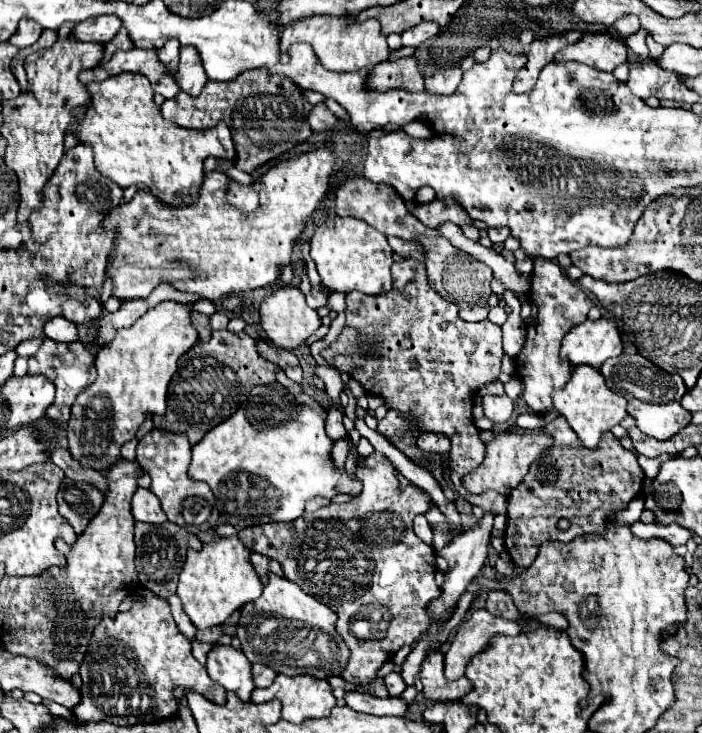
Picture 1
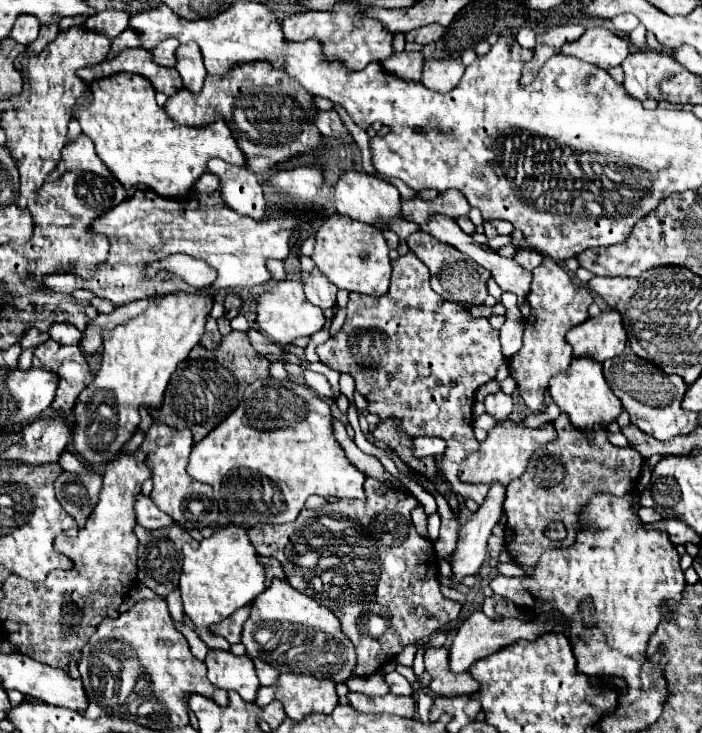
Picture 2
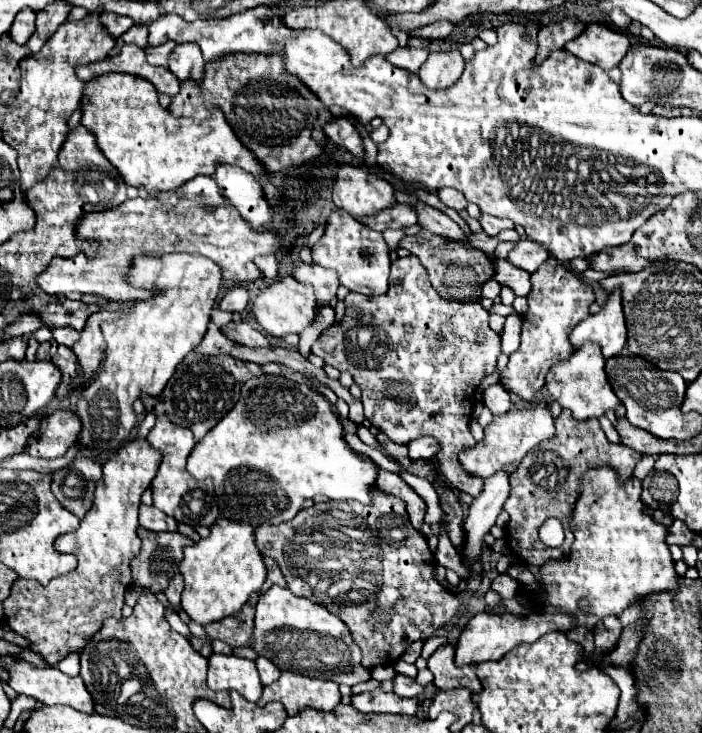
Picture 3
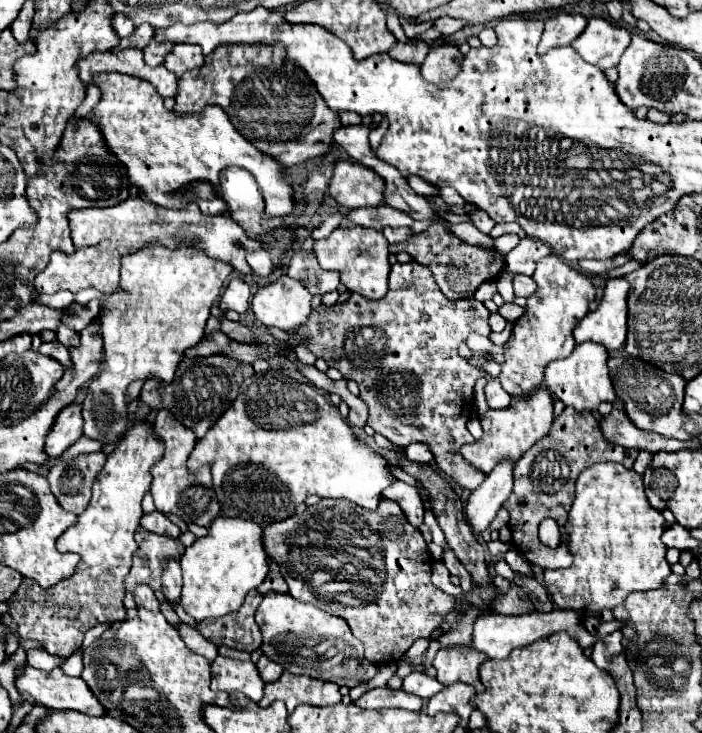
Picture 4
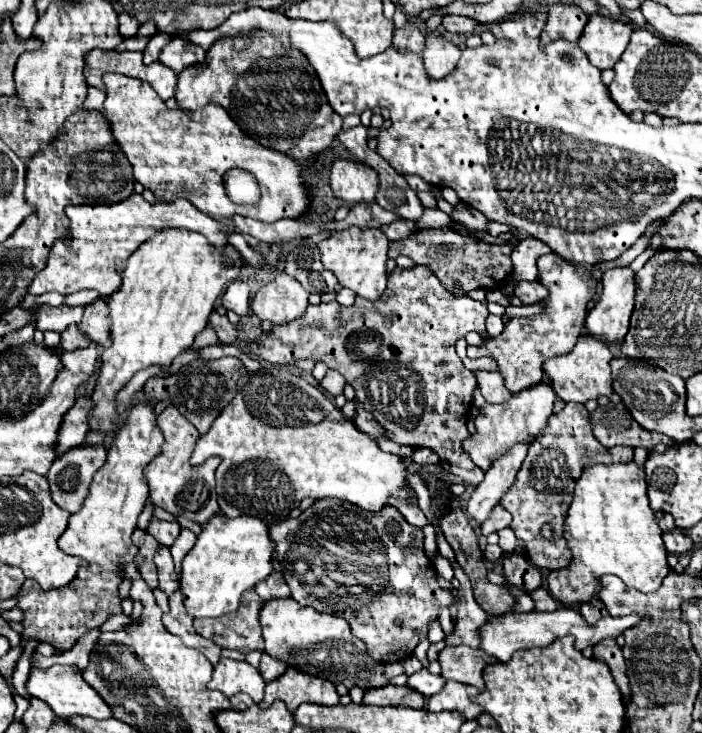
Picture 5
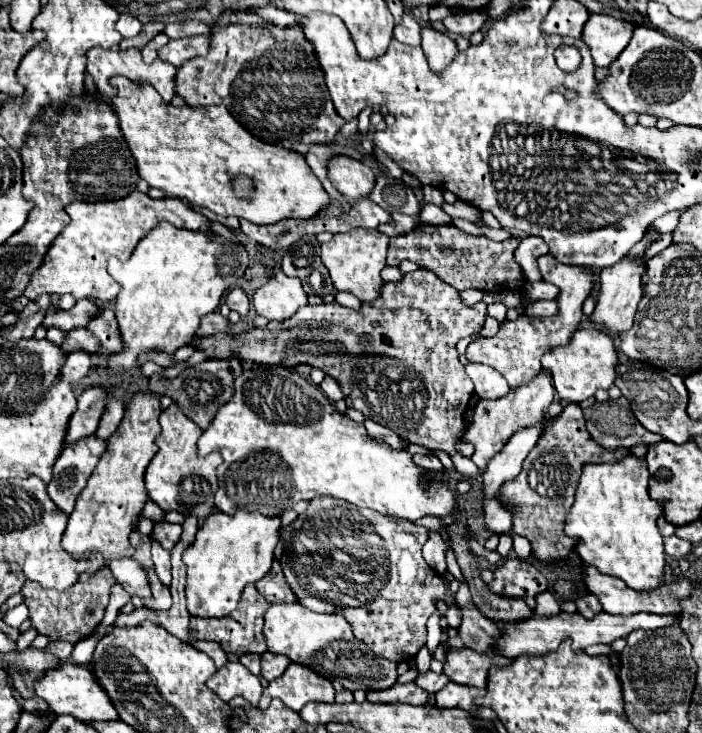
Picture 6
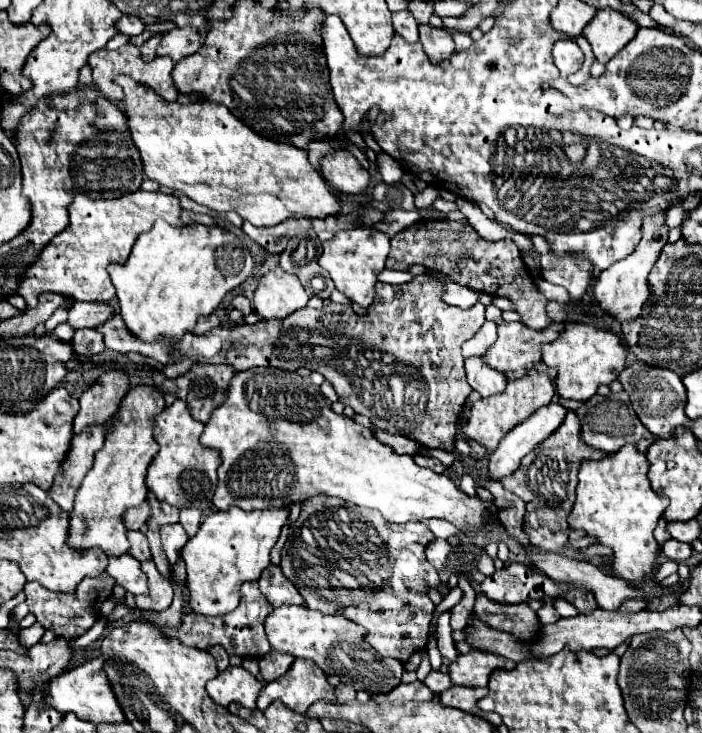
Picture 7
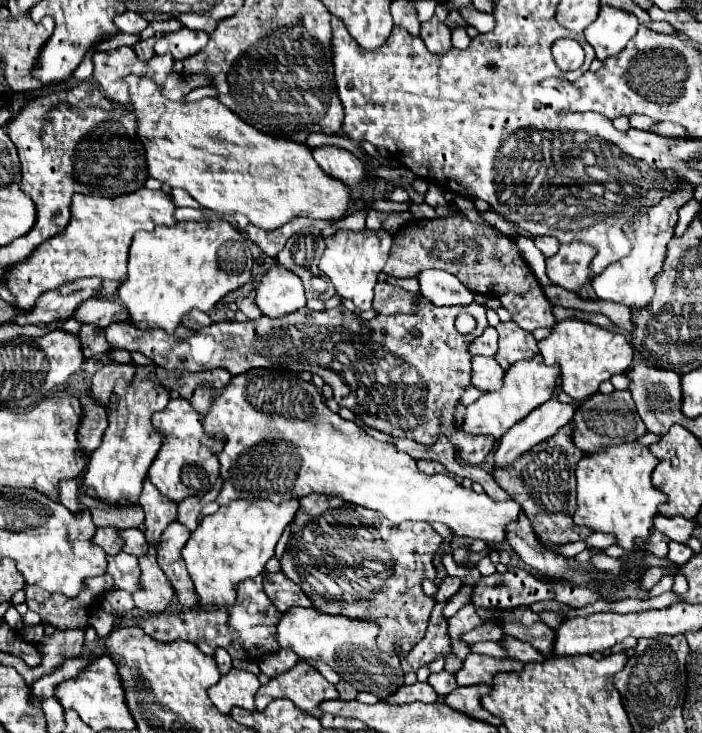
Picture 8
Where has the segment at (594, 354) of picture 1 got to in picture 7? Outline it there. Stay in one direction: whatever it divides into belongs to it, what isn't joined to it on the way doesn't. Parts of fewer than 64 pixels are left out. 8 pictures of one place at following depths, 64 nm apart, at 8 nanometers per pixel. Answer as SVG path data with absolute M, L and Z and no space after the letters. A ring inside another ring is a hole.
M656 208L654 216L646 216L642 220L642 238L636 246L636 250L626 256L624 260L612 264L608 270L600 272L594 284L594 296L596 302L602 310L610 312L616 320L624 322L624 320L632 320L640 314L644 302L650 296L650 288L648 288L648 274L654 268L664 244L668 242L668 226L666 226L666 210L668 208Z

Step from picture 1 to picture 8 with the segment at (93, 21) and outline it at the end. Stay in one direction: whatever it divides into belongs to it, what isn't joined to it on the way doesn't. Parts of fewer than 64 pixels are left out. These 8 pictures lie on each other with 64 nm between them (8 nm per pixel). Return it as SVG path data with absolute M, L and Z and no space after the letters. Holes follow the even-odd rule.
M126 10L126 12L122 12L122 14L116 16L116 26L120 28L120 32L138 34L138 32L142 32L148 26L148 22L142 18L142 14Z

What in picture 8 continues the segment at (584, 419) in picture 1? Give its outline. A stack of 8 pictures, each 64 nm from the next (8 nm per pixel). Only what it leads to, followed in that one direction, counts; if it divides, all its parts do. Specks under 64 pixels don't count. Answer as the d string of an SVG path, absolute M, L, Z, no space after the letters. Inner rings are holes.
M566 318L552 326L550 336L538 342L538 350L550 364L560 364L562 368L562 390L572 400L584 400L598 392L604 380L610 380L618 372L626 372L634 360L634 346L624 334L604 330L590 322L578 318Z

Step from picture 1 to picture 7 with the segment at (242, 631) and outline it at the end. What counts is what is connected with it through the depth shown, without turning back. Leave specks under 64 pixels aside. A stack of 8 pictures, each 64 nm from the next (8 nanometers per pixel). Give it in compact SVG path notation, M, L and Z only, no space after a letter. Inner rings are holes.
M284 606L276 608L266 620L268 640L274 650L288 652L294 658L310 658L326 674L336 674L344 684L356 690L366 690L370 694L386 694L400 684L402 662L396 658L380 656L366 642L366 628L360 628L344 616L326 616L322 612L304 606Z

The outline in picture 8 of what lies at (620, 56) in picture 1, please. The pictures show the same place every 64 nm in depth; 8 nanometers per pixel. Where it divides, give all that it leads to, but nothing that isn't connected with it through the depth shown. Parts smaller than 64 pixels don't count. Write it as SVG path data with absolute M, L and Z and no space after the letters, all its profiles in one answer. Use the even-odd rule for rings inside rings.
M602 6L596 22L592 22L584 30L584 36L594 48L596 58L606 60L618 54L626 46L626 42L636 36L636 30L638 30L638 18L632 12Z

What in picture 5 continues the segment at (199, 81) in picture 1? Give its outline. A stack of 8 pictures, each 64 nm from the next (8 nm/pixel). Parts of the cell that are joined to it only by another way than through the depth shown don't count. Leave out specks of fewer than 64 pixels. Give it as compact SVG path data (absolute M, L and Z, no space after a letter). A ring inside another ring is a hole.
M172 38L160 52L160 62L172 68L174 72L182 72L184 68L202 62L206 58L206 50L198 44L192 44L182 38Z

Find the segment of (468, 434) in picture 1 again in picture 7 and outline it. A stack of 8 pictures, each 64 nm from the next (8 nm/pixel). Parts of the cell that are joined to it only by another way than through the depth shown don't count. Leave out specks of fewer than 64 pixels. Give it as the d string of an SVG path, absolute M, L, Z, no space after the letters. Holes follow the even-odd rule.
M428 274L414 276L408 284L376 284L376 297L372 302L372 308L368 316L358 316L350 306L330 304L322 310L314 308L300 308L286 316L284 320L260 320L256 324L242 324L224 328L218 326L202 336L196 336L192 332L186 332L182 340L156 340L156 342L142 342L138 336L132 336L132 332L126 330L120 316L112 316L108 324L102 324L102 328L96 328L102 332L104 342L114 352L138 352L142 356L154 358L158 364L168 366L174 362L172 350L178 350L184 358L190 358L194 364L228 364L236 372L250 370L254 366L272 366L288 372L296 372L298 368L310 368L312 372L320 372L336 390L338 400L344 406L350 406L356 414L362 414L370 418L370 422L390 434L400 434L406 438L412 438L428 448L454 448L456 440L456 424L458 414L464 408L464 402L468 394L472 392L466 370L464 370L464 358L460 354L460 346L470 340L480 326L484 324L484 306L476 302L472 308L458 308L448 306L440 300L440 284L432 280ZM344 336L360 342L344 342ZM404 364L408 368L408 374L396 374L396 366ZM372 380L372 382L370 382ZM374 384L374 402L362 402L356 392L362 390L362 386Z

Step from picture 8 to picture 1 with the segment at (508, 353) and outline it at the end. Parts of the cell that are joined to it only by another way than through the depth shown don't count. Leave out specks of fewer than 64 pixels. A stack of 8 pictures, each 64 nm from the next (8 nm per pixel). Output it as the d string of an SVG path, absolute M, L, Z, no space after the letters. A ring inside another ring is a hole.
M534 260L532 272L532 288L530 288L530 306L532 316L526 320L526 342L520 354L514 358L516 376L524 382L522 398L536 414L548 414L552 410L552 390L562 388L570 376L570 362L560 358L560 342L564 334L576 324L584 322L588 310L592 308L592 300L588 292L578 288L564 270L552 260Z

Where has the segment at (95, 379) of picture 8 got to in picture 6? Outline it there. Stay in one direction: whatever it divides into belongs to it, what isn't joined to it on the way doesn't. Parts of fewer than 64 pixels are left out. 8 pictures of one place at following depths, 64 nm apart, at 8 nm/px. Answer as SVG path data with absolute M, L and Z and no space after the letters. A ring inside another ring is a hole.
M92 386L78 396L78 410L70 418L66 444L96 432L98 422L100 422L102 414L106 412L108 396L110 396L110 392L102 386Z

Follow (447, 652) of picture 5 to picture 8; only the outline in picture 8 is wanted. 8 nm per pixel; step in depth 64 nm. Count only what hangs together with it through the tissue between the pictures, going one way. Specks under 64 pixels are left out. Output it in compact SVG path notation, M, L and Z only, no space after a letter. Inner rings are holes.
M470 654L464 660L464 668L456 672L458 686L472 686L472 684L492 684L498 672L514 672L522 668L512 658L492 658L486 654Z

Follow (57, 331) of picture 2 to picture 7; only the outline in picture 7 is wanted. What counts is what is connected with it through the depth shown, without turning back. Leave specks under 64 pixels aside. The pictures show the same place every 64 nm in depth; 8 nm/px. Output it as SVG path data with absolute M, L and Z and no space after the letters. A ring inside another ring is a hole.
M80 328L74 338L72 338L72 344L76 348L76 354L80 358L84 356L94 356L94 354L100 354L106 350L106 344L102 340L102 334L96 330L96 328Z

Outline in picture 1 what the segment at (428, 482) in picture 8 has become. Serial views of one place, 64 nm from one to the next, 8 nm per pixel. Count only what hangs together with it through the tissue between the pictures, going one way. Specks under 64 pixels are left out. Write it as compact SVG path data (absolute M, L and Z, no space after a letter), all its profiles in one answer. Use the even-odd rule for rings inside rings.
M266 384L254 388L254 412L240 408L228 420L212 428L200 444L192 446L192 462L188 476L192 480L206 482L220 510L220 520L242 530L246 526L256 526L264 522L294 522L304 512L304 504L314 496L332 498L336 494L358 496L362 492L362 482L350 474L346 468L336 466L332 460L334 442L326 434L326 408L316 402L306 392L292 394L282 384Z

